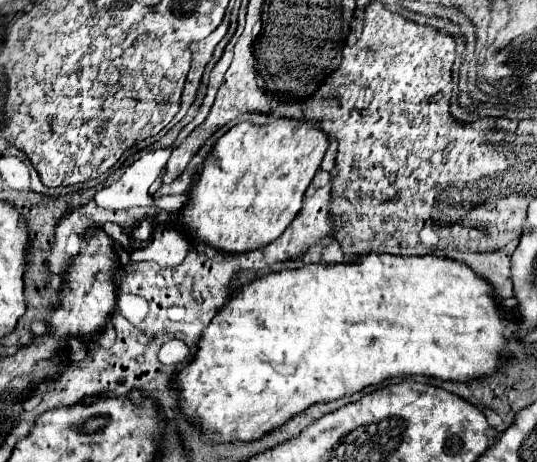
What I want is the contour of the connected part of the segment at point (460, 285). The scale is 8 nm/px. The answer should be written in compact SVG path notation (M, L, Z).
M361 255L355 257L349 263L331 263L331 265L305 265L301 269L281 269L269 275L261 275L253 279L251 283L243 285L235 295L223 305L223 309L215 315L215 319L209 323L207 329L203 329L201 339L197 343L197 353L193 361L185 367L181 367L175 373L175 389L181 395L181 411L189 419L193 427L199 429L203 443L235 443L235 441L257 441L263 439L269 431L283 427L291 417L303 413L315 403L329 403L337 401L341 397L349 397L353 393L363 391L365 387L377 385L385 379L395 377L407 377L407 375L427 375L435 379L451 379L451 381L469 381L479 379L485 375L491 375L495 369L503 365L503 357L499 349L509 343L503 335L505 321L501 319L497 301L493 299L493 293L465 263L443 259L443 257L397 257L397 255Z

